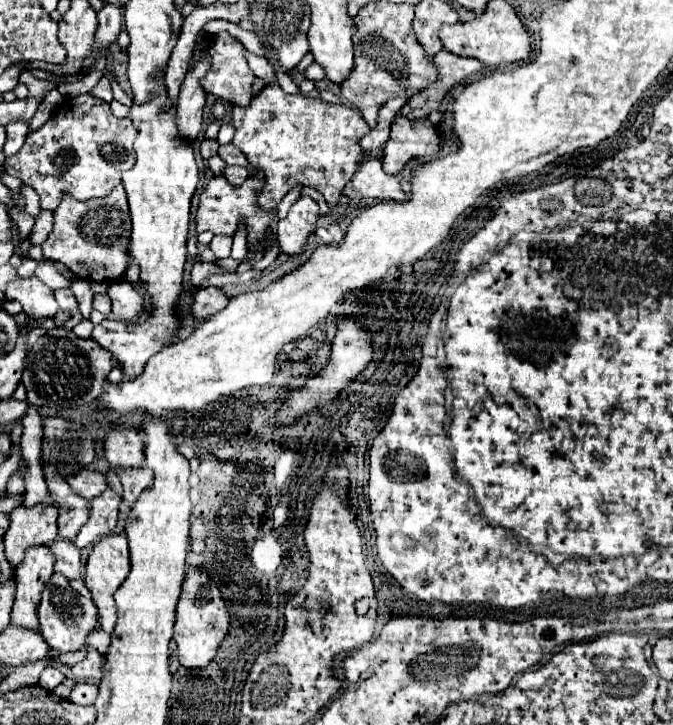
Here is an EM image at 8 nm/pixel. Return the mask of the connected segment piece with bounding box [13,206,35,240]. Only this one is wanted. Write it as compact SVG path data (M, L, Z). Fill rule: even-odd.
M13 206L13 218L15 218L15 222L17 222L19 230L21 230L21 240L23 240L23 238L29 234L31 226L35 224L35 220L33 220L29 214L21 214L21 212L17 210L17 206Z

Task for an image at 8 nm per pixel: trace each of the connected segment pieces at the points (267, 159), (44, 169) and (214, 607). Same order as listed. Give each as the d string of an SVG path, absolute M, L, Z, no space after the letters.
M277 82L253 96L247 108L233 106L231 118L235 126L233 144L247 156L249 164L265 176L265 186L259 192L259 206L265 210L277 208L295 184L313 186L329 204L335 204L353 170L361 164L361 148L357 142L369 132L369 126L353 108L303 94L287 94Z
M81 94L81 104L73 98L63 100L59 110L35 132L27 134L23 148L7 158L5 168L7 174L21 178L27 186L31 186L39 194L41 210L55 210L61 204L65 194L85 202L91 198L99 198L109 194L115 186L121 184L121 174L133 166L133 138L137 136L137 128L129 118L115 118L109 104L91 94Z
M191 566L187 578L183 582L183 592L177 604L177 620L175 620L175 636L173 636L173 650L179 662L187 668L203 668L207 666L215 652L221 646L221 640L229 628L229 612L221 598L217 584L203 572L199 566Z

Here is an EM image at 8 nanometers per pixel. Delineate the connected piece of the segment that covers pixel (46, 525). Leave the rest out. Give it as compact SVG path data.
M40 503L27 508L27 506L21 505L9 512L9 528L3 536L5 554L7 554L9 564L17 566L23 560L23 554L29 546L51 544L55 538L57 538L57 508L55 506Z

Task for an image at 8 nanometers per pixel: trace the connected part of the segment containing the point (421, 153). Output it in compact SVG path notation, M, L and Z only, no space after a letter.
M397 116L391 124L391 136L383 148L381 164L387 174L397 174L411 158L435 158L439 152L437 126L423 120Z

